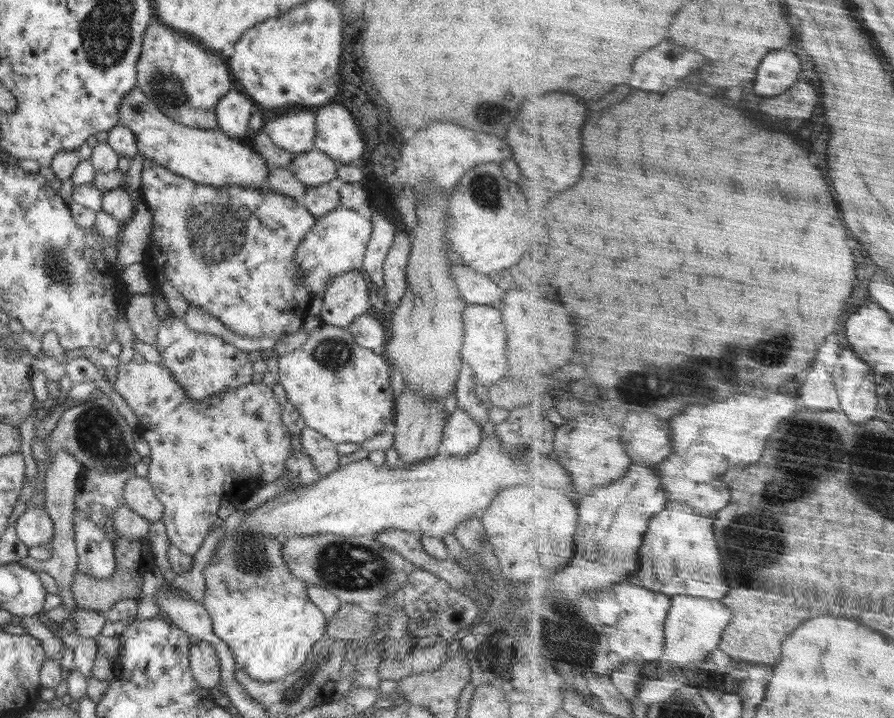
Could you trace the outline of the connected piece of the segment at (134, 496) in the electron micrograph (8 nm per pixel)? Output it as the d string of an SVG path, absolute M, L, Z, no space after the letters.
M143 470L126 482L124 499L126 499L126 505L130 507L130 510L149 521L157 521L162 518L164 505L156 498Z

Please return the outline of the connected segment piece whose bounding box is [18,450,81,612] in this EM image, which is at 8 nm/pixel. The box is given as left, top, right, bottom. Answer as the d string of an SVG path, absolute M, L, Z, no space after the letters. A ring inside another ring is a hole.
M60 450L52 456L52 463L46 470L46 477L44 478L46 511L54 521L54 538L50 542L52 556L48 560L36 560L36 558L27 556L18 562L18 564L28 567L36 573L42 571L52 576L56 580L56 586L60 588L57 595L62 598L61 605L68 612L74 612L77 606L74 595L72 595L72 582L74 582L74 574L76 574L79 561L74 540L74 497L76 496L76 483L78 483L80 474L80 463L76 461L76 457L70 451Z

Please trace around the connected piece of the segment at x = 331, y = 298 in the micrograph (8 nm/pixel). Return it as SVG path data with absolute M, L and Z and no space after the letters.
M360 270L335 276L326 287L322 298L322 323L338 328L348 329L357 316L373 310Z

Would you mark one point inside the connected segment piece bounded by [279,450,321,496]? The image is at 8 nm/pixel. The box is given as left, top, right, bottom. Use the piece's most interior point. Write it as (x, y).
(298, 468)

